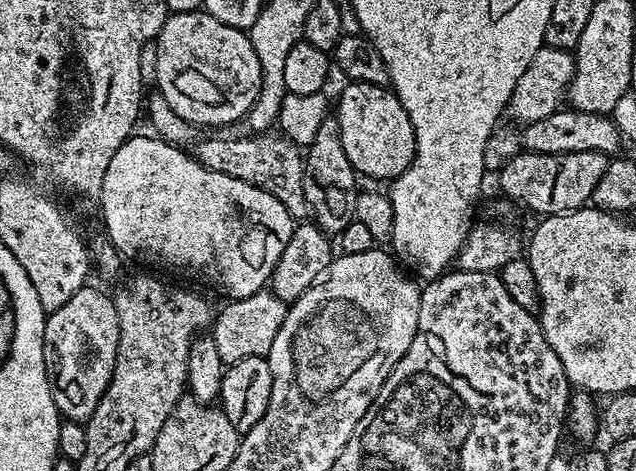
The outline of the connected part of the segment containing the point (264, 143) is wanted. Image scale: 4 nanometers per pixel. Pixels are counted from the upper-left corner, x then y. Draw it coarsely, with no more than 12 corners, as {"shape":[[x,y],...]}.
{"shape":[[287,137],[195,141],[212,172],[276,196],[291,218],[308,211],[303,151]]}

